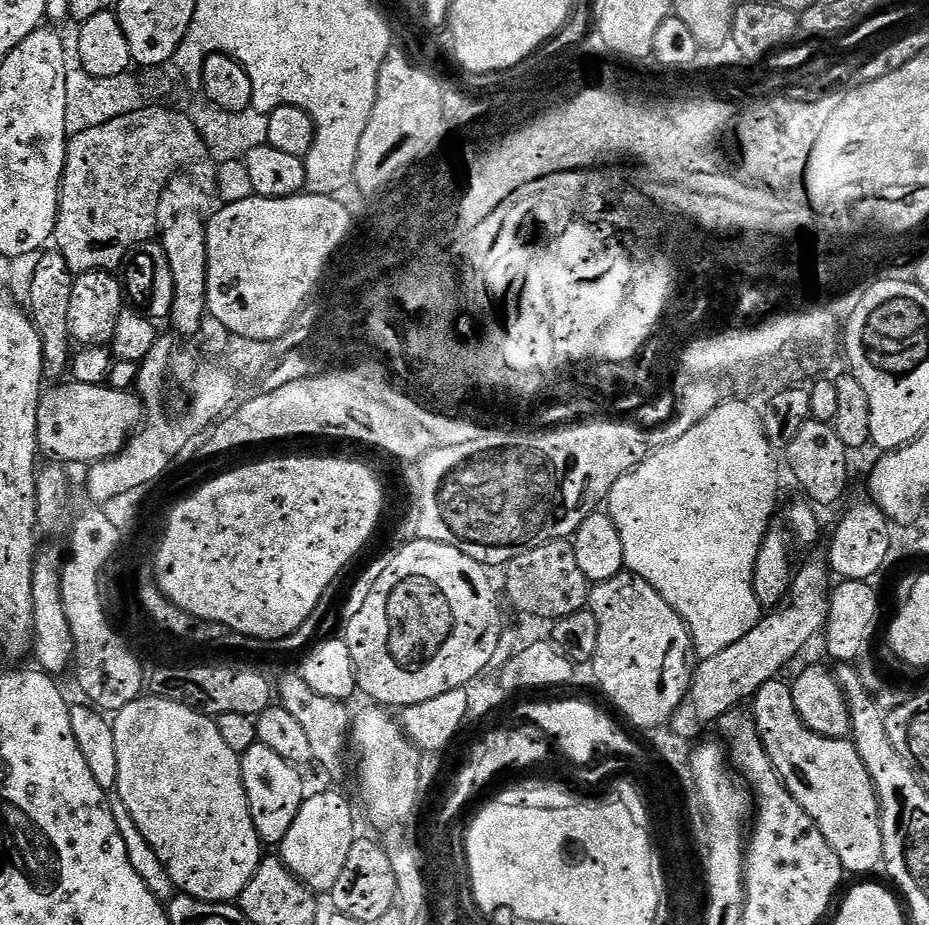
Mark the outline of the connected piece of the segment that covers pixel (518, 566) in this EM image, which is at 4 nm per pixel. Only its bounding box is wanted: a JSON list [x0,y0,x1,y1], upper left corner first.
[502,539,590,621]

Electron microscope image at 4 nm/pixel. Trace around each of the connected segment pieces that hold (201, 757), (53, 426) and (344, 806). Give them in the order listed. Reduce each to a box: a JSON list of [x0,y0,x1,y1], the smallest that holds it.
[[112,694,262,904],[36,382,144,466],[278,792,358,894]]

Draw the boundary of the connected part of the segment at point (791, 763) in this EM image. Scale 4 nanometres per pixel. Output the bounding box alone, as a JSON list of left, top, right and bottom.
[750,678,884,873]

